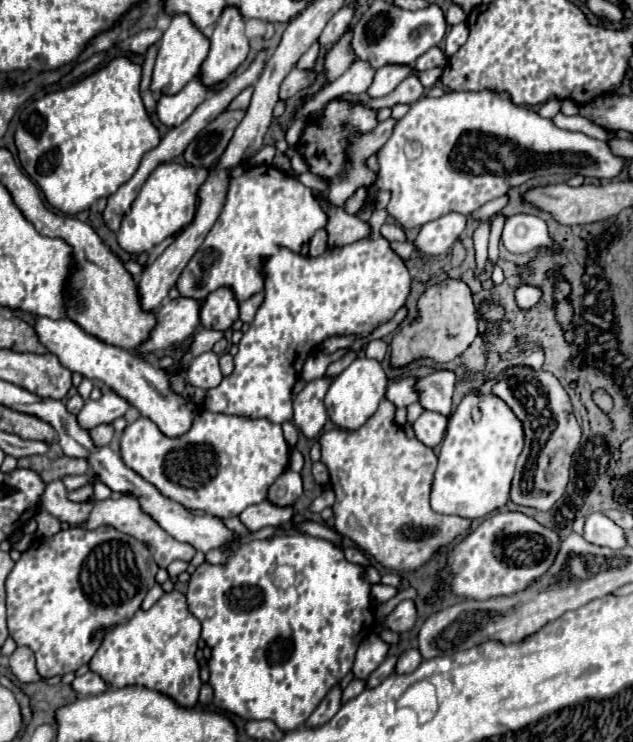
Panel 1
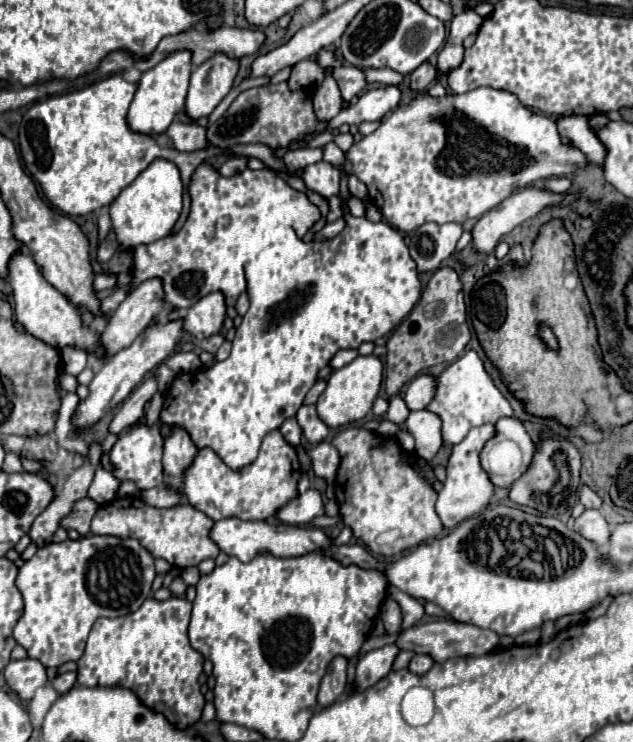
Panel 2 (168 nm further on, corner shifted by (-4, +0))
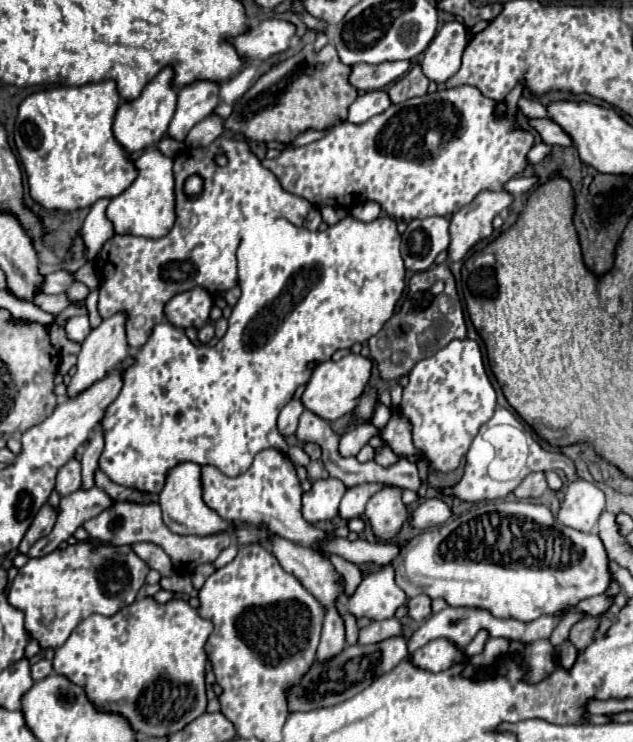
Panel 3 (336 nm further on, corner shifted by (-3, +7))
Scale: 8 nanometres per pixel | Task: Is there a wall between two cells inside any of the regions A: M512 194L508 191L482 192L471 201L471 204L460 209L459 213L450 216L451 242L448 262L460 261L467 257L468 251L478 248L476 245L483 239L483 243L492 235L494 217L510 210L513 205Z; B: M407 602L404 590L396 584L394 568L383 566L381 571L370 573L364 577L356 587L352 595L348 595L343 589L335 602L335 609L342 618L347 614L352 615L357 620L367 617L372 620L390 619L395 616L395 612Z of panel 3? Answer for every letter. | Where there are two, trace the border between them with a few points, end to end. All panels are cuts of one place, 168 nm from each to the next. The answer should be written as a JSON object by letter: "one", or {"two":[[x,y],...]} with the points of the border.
{"A":"one","B":"one"}

